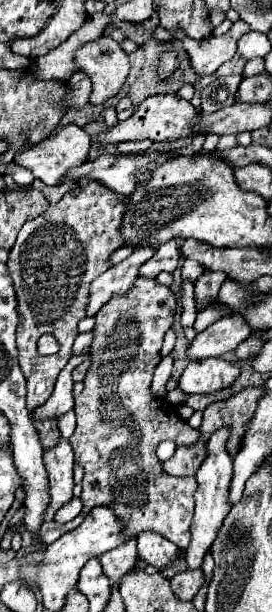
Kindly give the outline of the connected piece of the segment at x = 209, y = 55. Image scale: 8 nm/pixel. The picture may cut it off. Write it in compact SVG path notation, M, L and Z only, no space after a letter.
M237 20L231 26L231 30L225 32L223 36L213 36L213 38L209 38L205 42L191 40L183 32L173 30L173 34L183 42L183 48L187 48L187 52L191 56L193 72L199 74L199 76L213 74L223 62L227 62L237 52L239 38L243 34L247 34L247 32L251 32L251 28L243 20Z

